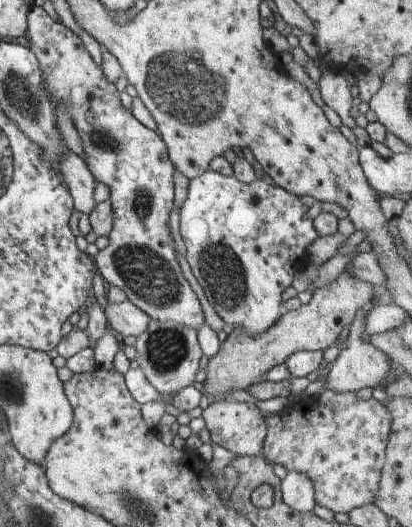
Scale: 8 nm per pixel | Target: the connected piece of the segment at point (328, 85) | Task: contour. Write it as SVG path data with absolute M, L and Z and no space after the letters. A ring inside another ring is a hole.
M322 70L317 87L322 101L336 112L342 124L352 129L355 124L350 116L352 96L345 76L346 73L341 71Z

